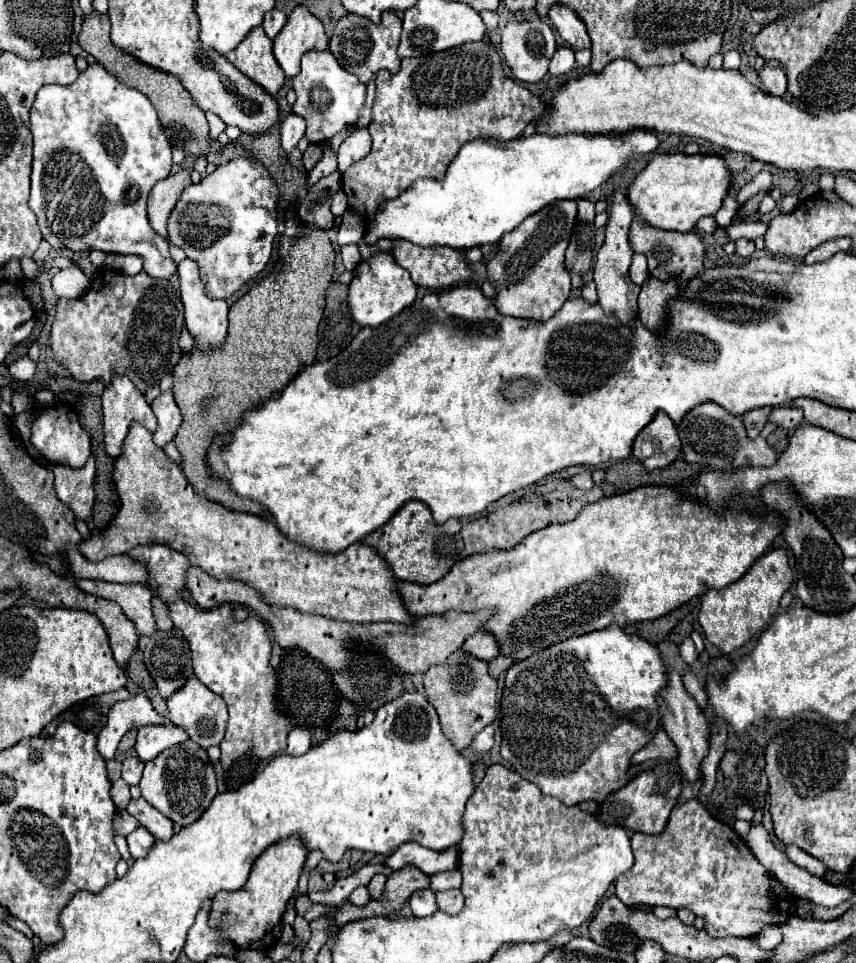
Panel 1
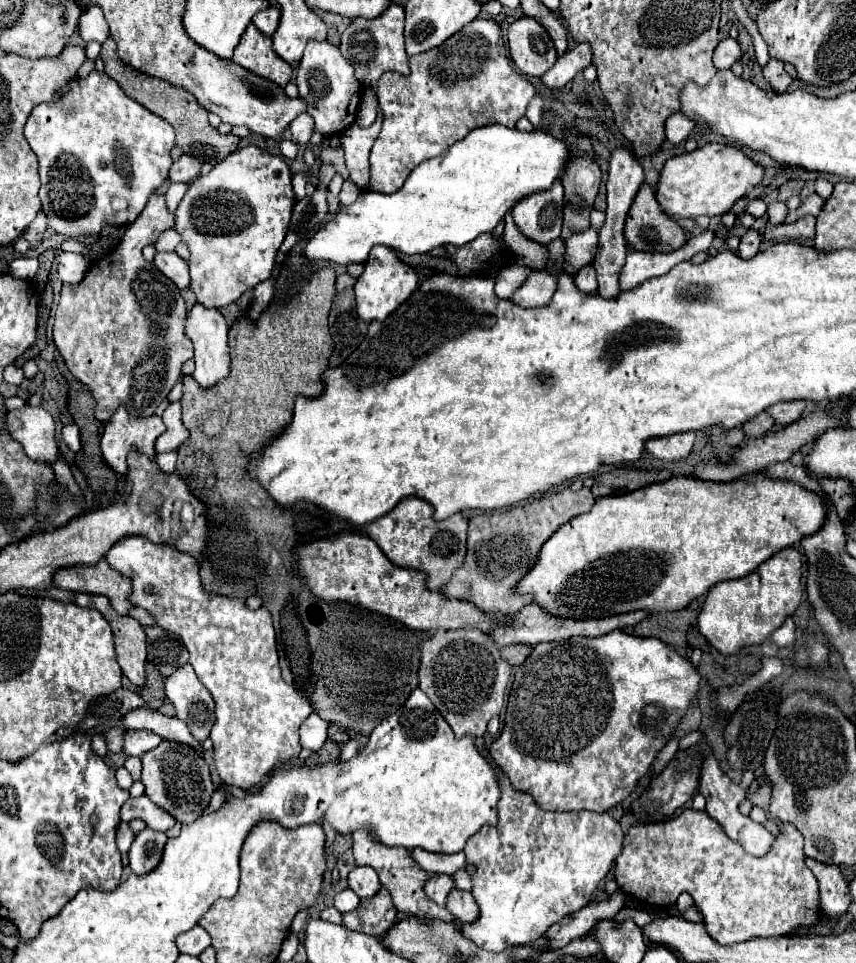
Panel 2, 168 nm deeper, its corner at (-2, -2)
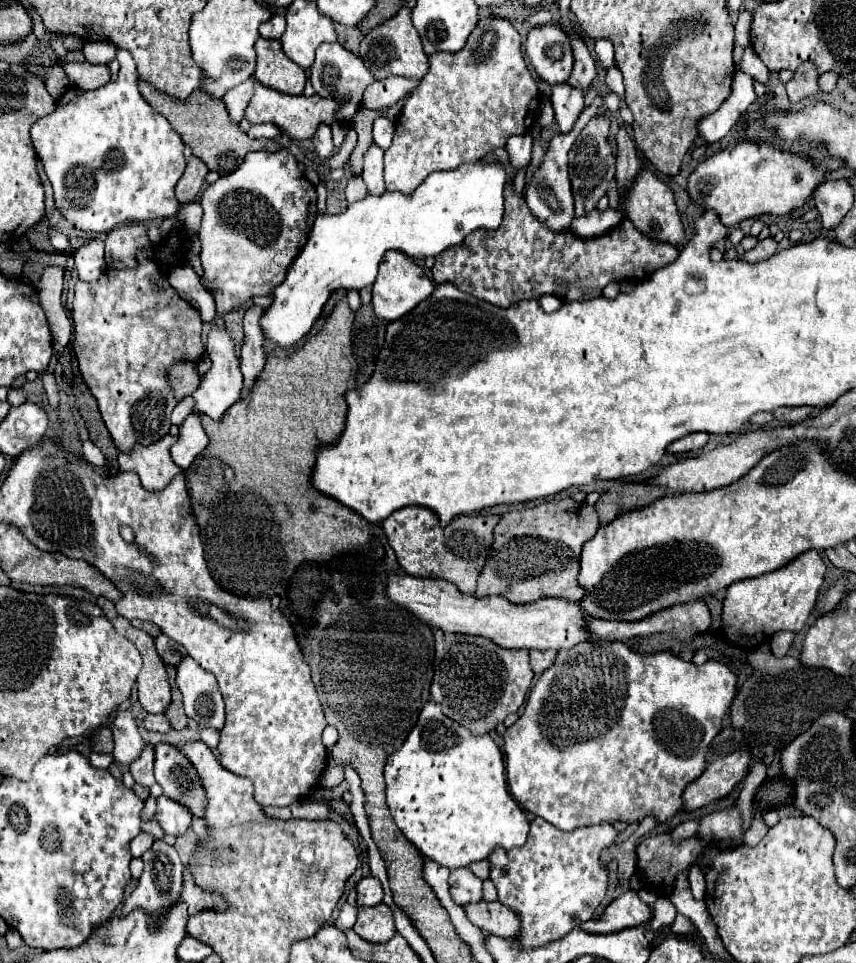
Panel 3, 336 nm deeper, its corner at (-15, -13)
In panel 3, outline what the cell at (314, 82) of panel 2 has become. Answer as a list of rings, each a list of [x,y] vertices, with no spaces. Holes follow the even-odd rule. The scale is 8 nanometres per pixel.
[[[323,43],[319,49],[317,49],[317,57],[315,57],[315,63],[311,67],[311,77],[309,77],[315,93],[319,97],[335,97],[335,99],[341,99],[345,97],[339,107],[337,107],[337,113],[335,113],[335,121],[341,123],[341,121],[351,121],[355,117],[355,113],[359,111],[361,107],[361,99],[363,99],[363,91],[375,81],[369,73],[369,69],[365,69],[363,61],[353,55],[351,51],[347,51],[341,43]]]

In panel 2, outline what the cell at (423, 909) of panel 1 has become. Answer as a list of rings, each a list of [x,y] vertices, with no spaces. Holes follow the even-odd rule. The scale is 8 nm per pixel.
[[[434,874],[428,882],[426,882],[426,894],[428,898],[432,898],[438,906],[444,906],[448,892],[454,888],[454,878],[446,876],[446,874]]]

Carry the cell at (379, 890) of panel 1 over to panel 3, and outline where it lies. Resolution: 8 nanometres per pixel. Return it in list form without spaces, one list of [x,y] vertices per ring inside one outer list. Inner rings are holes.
[[[363,877],[357,883],[357,905],[373,907],[383,901],[383,887],[375,877]]]

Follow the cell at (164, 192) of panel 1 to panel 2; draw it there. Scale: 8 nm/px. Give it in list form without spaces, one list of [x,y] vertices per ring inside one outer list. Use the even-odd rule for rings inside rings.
[[[154,194],[142,214],[126,228],[116,250],[106,260],[102,258],[94,262],[82,282],[62,288],[60,302],[56,308],[54,344],[62,354],[68,370],[84,386],[88,386],[88,390],[96,398],[94,418],[102,424],[112,418],[118,406],[126,406],[126,410],[130,410],[130,416],[134,418],[152,416],[156,406],[178,382],[182,364],[194,356],[192,342],[184,332],[188,310],[184,298],[180,296],[180,290],[142,256],[142,248],[146,244],[154,244],[156,238],[172,226],[174,214],[166,210],[164,196]]]

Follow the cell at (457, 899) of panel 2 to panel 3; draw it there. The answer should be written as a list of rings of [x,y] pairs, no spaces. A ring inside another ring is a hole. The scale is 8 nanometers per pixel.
[[[499,901],[469,903],[463,909],[465,909],[467,919],[489,935],[497,935],[497,937],[507,939],[519,927],[519,917],[515,917],[515,913],[503,909],[503,905],[499,905]]]

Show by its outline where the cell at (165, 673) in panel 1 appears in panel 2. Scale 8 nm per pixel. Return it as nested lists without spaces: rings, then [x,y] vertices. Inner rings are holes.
[[[146,628],[148,638],[148,662],[152,662],[162,676],[170,676],[178,666],[188,662],[188,650],[184,648],[180,636],[160,628]]]

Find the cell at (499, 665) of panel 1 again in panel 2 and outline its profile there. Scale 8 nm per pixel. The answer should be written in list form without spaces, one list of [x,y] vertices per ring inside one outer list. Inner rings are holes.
[[[508,644],[508,646],[504,646],[504,648],[500,650],[500,654],[502,654],[502,658],[506,658],[512,666],[520,666],[520,664],[528,658],[530,650],[532,650],[532,646],[528,646],[528,644]]]

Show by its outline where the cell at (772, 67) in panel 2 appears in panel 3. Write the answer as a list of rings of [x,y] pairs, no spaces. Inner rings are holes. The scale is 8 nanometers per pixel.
[[[803,65],[799,67],[793,77],[785,83],[785,89],[787,89],[787,95],[789,95],[789,101],[791,103],[797,103],[805,97],[813,97],[819,93],[819,87],[817,87],[817,73],[815,69],[811,69],[811,65]]]

